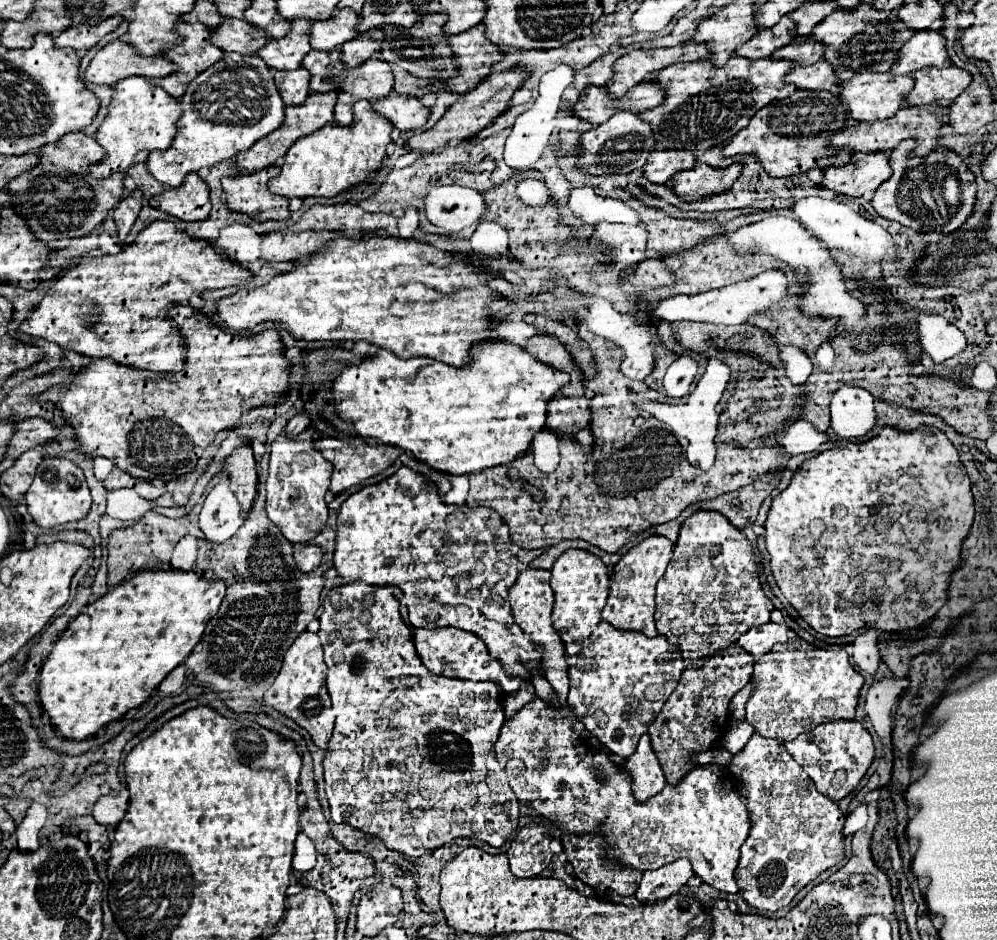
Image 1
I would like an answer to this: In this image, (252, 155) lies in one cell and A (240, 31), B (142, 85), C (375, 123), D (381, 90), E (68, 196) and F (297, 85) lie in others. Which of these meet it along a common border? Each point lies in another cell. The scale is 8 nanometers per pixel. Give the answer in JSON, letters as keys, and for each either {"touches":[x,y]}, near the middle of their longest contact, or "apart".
{"A":"apart","B":"apart","C":{"touches":[306,135]},"D":{"touches":[334,106]},"E":"apart","F":{"touches":[299,103]}}

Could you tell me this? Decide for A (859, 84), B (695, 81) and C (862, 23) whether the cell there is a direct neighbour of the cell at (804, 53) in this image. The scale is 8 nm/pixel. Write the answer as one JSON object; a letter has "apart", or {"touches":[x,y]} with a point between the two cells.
{"A":"apart","B":{"touches":[783,58]},"C":{"touches":[819,43]}}

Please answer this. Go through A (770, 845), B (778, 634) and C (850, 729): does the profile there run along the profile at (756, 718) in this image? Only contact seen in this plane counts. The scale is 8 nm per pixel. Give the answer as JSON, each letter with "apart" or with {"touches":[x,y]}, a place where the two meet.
{"A":{"touches":[769,737]},"B":{"touches":[764,652]},"C":{"touches":[817,725]}}

